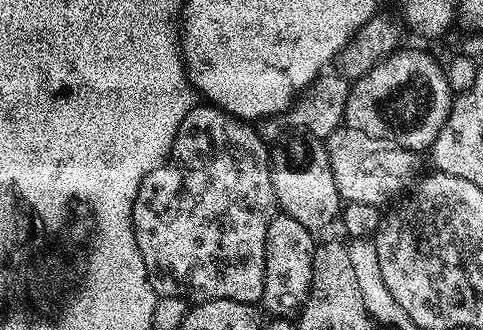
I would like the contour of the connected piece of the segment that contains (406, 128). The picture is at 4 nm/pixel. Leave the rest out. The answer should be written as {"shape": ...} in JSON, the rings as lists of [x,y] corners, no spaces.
{"shape":[[[405,48],[395,52],[384,62],[377,64],[368,74],[364,74],[359,80],[351,83],[344,124],[387,145],[398,145],[421,153],[422,148],[429,149],[440,134],[450,113],[452,93],[442,64],[438,65],[426,52]]]}

